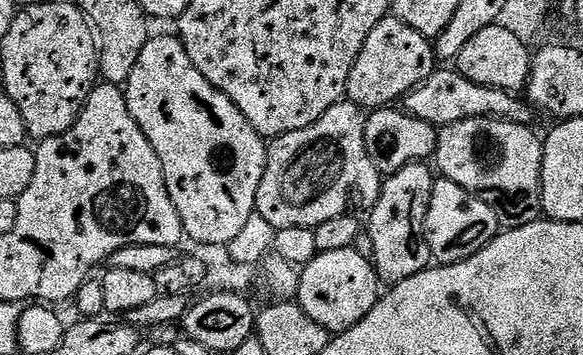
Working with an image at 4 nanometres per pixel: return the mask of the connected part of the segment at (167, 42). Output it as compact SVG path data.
M151 35L144 50L140 50L140 59L126 80L124 91L128 110L132 110L132 118L136 118L140 130L144 130L144 138L148 138L148 142L152 142L152 150L156 150L156 158L160 158L160 166L164 170L164 182L168 186L172 206L176 206L176 214L180 214L183 233L189 239L191 236L198 244L230 245L236 238L236 234L240 234L240 230L244 230L244 226L248 226L248 218L252 218L256 214L256 194L260 190L260 182L264 178L264 170L266 169L267 141L254 129L252 122L248 122L248 118L244 118L244 114L240 114L240 110L234 105L232 98L228 98L220 90L216 90L216 86L212 86L212 82L208 82L208 78L204 78L204 74L200 74L200 70L196 70L196 66L192 66L192 58L188 58L188 50L184 50L177 35Z

